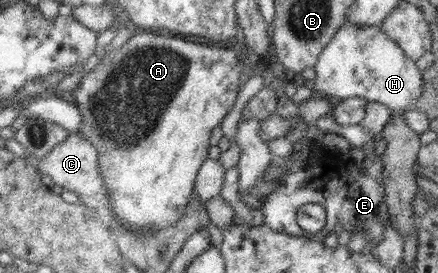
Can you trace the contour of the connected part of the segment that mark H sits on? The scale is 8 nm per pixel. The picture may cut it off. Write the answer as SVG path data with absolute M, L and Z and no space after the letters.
M345 23L313 66L315 76L309 86L315 95L341 99L360 97L380 102L390 110L409 110L422 94L421 70L388 37L380 26L358 28Z

